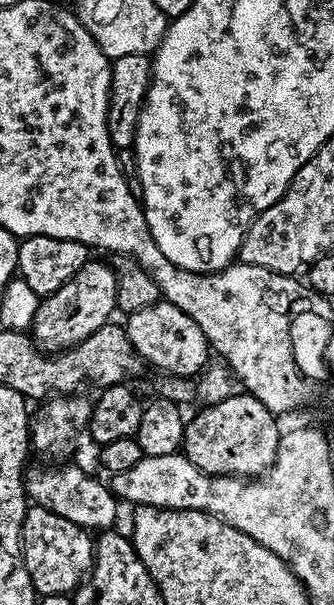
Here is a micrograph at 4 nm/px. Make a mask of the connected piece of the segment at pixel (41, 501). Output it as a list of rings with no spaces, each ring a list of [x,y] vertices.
[[[71,464],[43,465],[47,466],[33,467],[34,465],[32,465],[25,474],[27,496],[34,505],[49,508],[53,512],[57,512],[57,516],[65,516],[65,520],[73,520],[73,524],[83,527],[88,532],[102,532],[112,529],[116,525],[115,517],[119,514],[121,502],[120,499],[115,497],[114,492],[111,491],[110,485],[106,481],[98,482],[93,475],[86,474],[79,466],[67,466]]]

